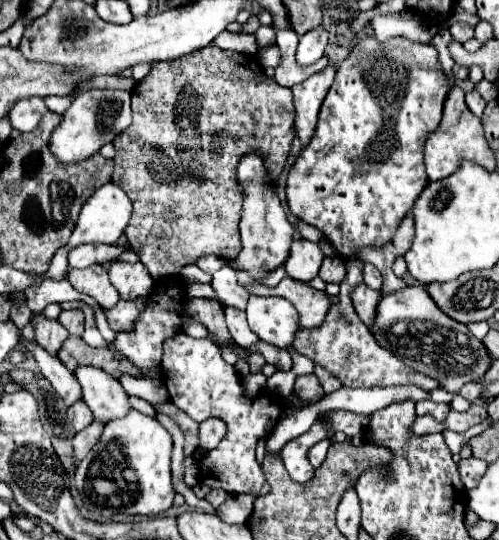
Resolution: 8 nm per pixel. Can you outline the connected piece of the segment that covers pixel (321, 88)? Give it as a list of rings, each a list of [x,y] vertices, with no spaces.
[[[325,67],[323,71],[311,75],[309,79],[305,79],[303,83],[297,83],[291,91],[293,91],[293,101],[295,101],[295,131],[297,137],[301,139],[303,147],[309,145],[315,127],[317,127],[317,115],[321,109],[321,103],[329,91],[329,87],[333,85],[335,79],[335,69],[333,67]]]

